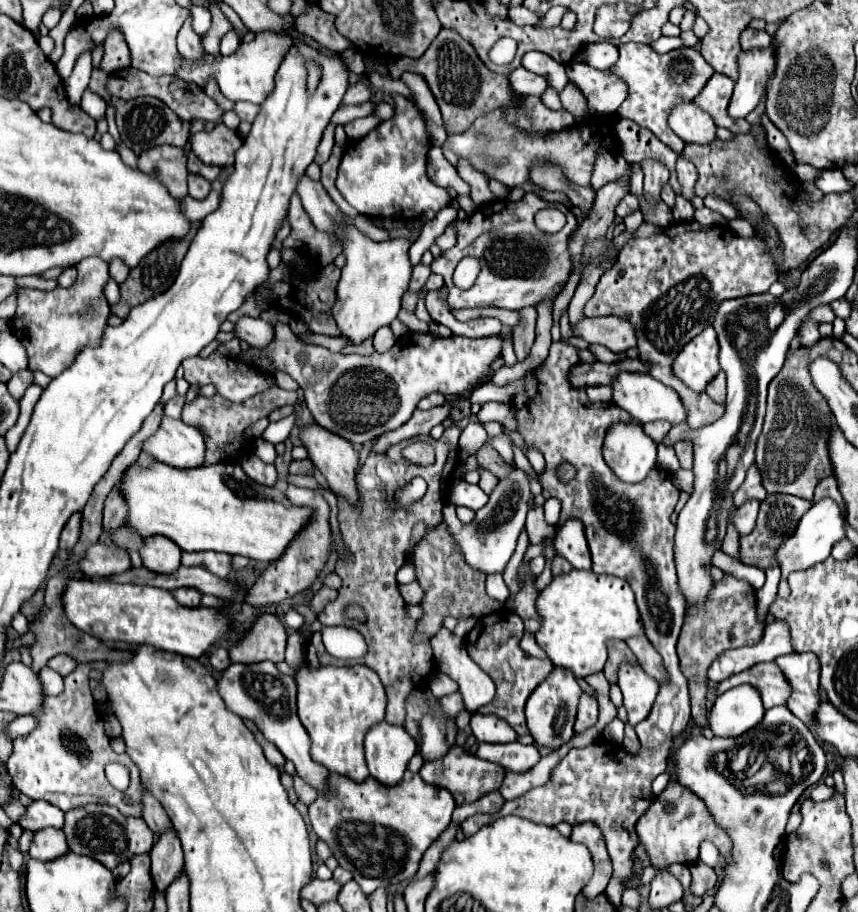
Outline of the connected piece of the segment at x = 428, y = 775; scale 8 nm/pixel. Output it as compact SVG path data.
M452 745L444 757L434 759L434 761L426 761L426 763L422 765L422 769L420 769L420 777L422 777L426 783L448 789L448 791L456 797L456 803L458 803L458 805L462 805L462 803L474 803L474 801L480 799L482 795L500 789L504 775L506 775L506 769L504 769L502 765L490 763L490 761L486 761L486 759L480 759L480 757L476 757L474 753L468 753L468 751L466 751L464 747L460 747L460 745Z

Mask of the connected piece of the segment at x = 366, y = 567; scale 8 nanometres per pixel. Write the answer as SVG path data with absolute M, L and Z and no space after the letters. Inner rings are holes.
M454 425L448 427L440 439L432 441L426 435L418 437L418 439L430 441L436 449L436 463L428 467L412 465L400 455L402 447L406 447L412 441L390 445L386 453L370 451L368 459L364 461L362 469L356 475L358 493L360 493L360 509L356 509L354 505L342 499L338 503L338 509L340 509L338 521L340 521L342 537L344 537L344 543L350 547L352 557L348 561L338 559L336 573L342 577L342 589L338 591L338 599L328 603L326 609L318 615L318 621L322 625L344 625L346 607L350 603L358 603L366 613L366 623L364 625L356 623L354 627L366 637L368 653L362 659L352 659L352 661L336 659L330 653L326 653L322 645L322 635L314 633L306 643L308 647L306 661L308 661L308 667L314 667L314 669L324 667L324 665L366 665L374 669L382 685L386 687L386 695L388 695L386 721L392 725L404 725L408 695L416 687L422 687L430 679L430 675L436 671L430 641L414 643L418 621L406 613L406 603L398 591L394 577L396 577L396 571L406 563L410 533L412 533L414 523L426 521L428 529L432 529L434 525L442 521L442 507L444 507L446 489L448 489L448 471L456 469L458 455L460 455L458 437L460 437L460 429ZM416 475L426 475L426 483L428 483L426 497L414 501L408 507L396 505L394 503L396 489L406 485Z

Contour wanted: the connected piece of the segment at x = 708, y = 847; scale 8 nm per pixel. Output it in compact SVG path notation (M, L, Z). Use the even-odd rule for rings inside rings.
M704 841L700 845L700 861L704 861L706 865L714 867L718 863L718 857L720 857L720 853L718 853L718 849L710 841Z

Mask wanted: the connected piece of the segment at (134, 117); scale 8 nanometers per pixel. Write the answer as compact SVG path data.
M102 95L108 105L114 107L116 125L120 131L120 139L136 153L140 155L146 149L152 149L156 145L176 145L186 147L190 137L190 123L184 123L176 113L172 113L160 99L156 97L138 97L132 101L122 101L112 95Z

